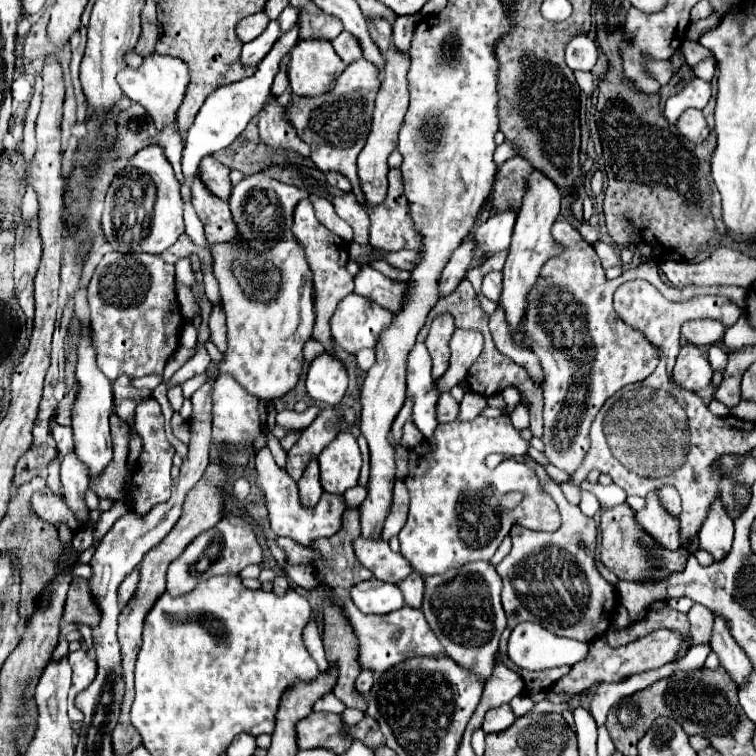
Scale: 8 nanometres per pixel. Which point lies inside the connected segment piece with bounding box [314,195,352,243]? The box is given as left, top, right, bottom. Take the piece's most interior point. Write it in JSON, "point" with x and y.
{"point":[324,210]}

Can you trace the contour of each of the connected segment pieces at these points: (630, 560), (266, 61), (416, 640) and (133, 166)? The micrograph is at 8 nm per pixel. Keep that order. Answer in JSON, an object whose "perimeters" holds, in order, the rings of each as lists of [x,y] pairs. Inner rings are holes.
{"perimeters":[[[[622,503],[612,509],[602,509],[600,515],[600,531],[602,531],[602,545],[600,545],[600,561],[622,581],[652,581],[652,579],[666,579],[672,573],[680,573],[686,569],[686,561],[692,555],[686,549],[668,551],[660,543],[648,535],[642,525],[636,521],[628,503]]],[[[294,23],[290,31],[286,31],[278,41],[276,45],[272,47],[272,51],[262,59],[262,63],[258,65],[258,71],[256,75],[248,77],[248,79],[242,79],[242,81],[236,81],[236,83],[228,83],[224,87],[218,87],[214,89],[206,103],[202,105],[200,113],[196,115],[192,127],[188,129],[188,135],[186,135],[186,145],[184,145],[184,155],[182,155],[182,171],[186,175],[186,183],[182,185],[182,197],[186,201],[190,201],[190,195],[188,195],[188,183],[192,183],[192,175],[198,171],[200,167],[200,161],[220,149],[226,149],[230,143],[234,143],[236,137],[242,135],[242,131],[246,129],[246,125],[250,123],[252,117],[256,117],[264,103],[268,101],[268,95],[270,95],[270,87],[272,87],[272,81],[278,73],[278,65],[284,57],[288,57],[290,49],[296,45],[298,41],[298,33],[300,33],[300,23]]],[[[352,599],[344,601],[344,609],[348,611],[348,617],[352,619],[354,631],[360,641],[360,663],[362,667],[376,671],[376,675],[384,673],[388,667],[392,667],[392,663],[400,663],[400,659],[408,659],[412,655],[442,653],[442,645],[436,639],[434,631],[428,627],[420,609],[412,609],[404,605],[402,609],[392,611],[388,615],[364,615],[362,611],[358,611]]],[[[156,143],[138,151],[112,179],[106,193],[102,231],[114,251],[158,255],[184,233],[182,197],[164,149]]]]}

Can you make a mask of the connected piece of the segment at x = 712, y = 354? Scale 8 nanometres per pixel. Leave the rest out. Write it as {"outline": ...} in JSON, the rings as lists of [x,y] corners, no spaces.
{"outline":[[[710,345],[708,347],[708,359],[712,363],[712,369],[724,369],[726,363],[728,363],[726,351],[722,347],[718,347],[718,345]]]}

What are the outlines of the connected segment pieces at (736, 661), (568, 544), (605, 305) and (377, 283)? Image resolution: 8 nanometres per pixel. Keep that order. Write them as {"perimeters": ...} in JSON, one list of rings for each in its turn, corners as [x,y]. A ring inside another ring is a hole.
{"perimeters":[[[[714,613],[714,629],[712,629],[710,645],[712,645],[712,651],[718,655],[720,663],[726,667],[726,671],[732,675],[732,679],[738,685],[748,681],[750,671],[752,671],[752,663],[744,655],[744,649],[730,635],[726,619],[716,613]]],[[[536,465],[534,469],[536,475],[540,475],[540,483],[544,491],[548,491],[556,501],[556,505],[560,507],[562,527],[556,533],[538,533],[538,531],[528,531],[524,527],[514,527],[510,533],[512,551],[496,567],[504,583],[501,602],[508,617],[508,625],[500,639],[500,659],[506,663],[508,669],[522,675],[524,695],[534,695],[550,689],[558,679],[570,671],[570,666],[530,673],[518,669],[512,661],[506,661],[506,643],[512,629],[518,623],[534,621],[550,629],[552,633],[574,637],[578,641],[592,641],[594,637],[608,631],[616,611],[616,589],[594,567],[596,535],[598,535],[594,519],[584,517],[576,505],[570,505],[564,493],[560,491],[560,485],[552,481],[540,465]]],[[[556,221],[552,237],[558,245],[562,245],[562,253],[544,263],[536,285],[528,293],[524,341],[540,359],[544,371],[544,455],[558,469],[574,473],[590,449],[590,425],[604,401],[628,383],[644,381],[654,373],[660,361],[656,347],[640,331],[632,329],[616,315],[612,307],[614,291],[626,281],[644,279],[674,303],[696,295],[724,295],[734,303],[740,303],[744,309],[746,289],[734,285],[688,285],[682,289],[664,285],[658,275],[658,263],[646,243],[640,243],[644,261],[638,267],[626,269],[618,279],[608,281],[594,247],[586,243],[568,221]]],[[[362,267],[354,277],[356,295],[368,297],[372,303],[378,303],[384,309],[396,311],[404,299],[408,283],[392,283],[388,277],[380,275],[372,267]]]]}

